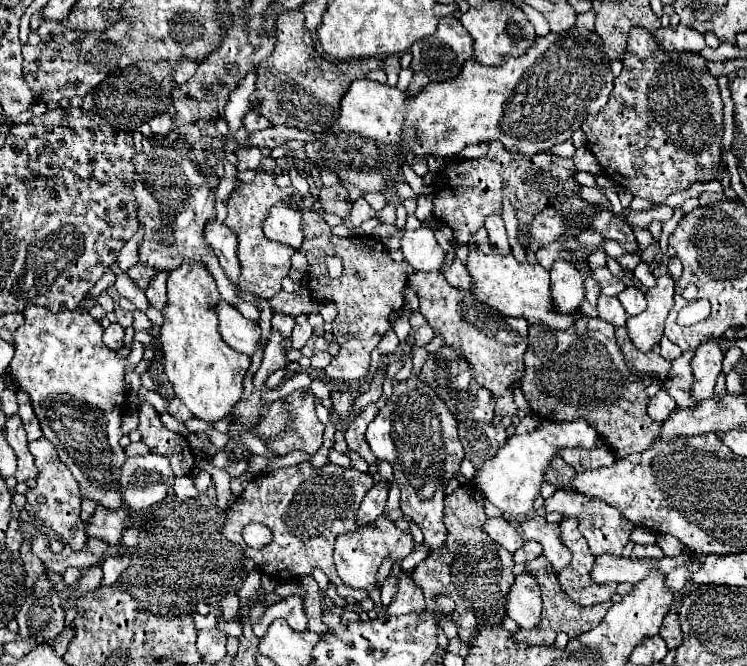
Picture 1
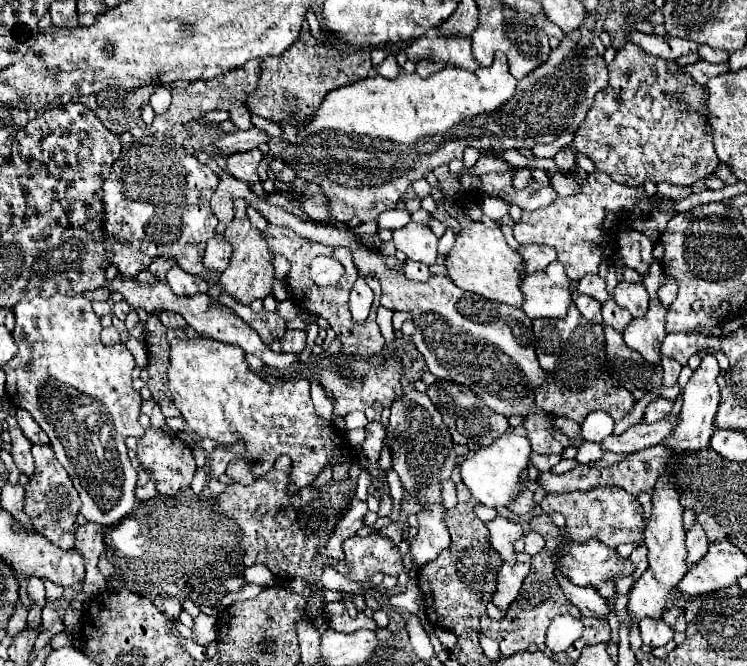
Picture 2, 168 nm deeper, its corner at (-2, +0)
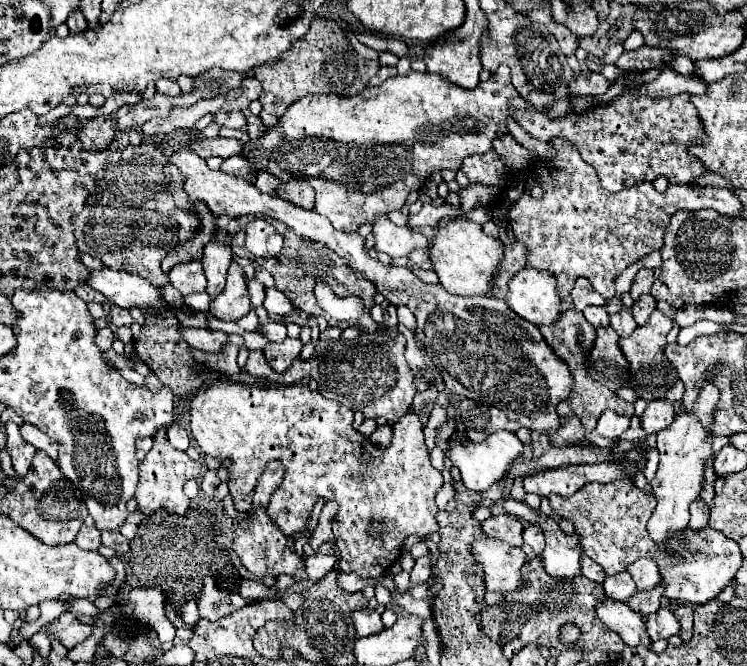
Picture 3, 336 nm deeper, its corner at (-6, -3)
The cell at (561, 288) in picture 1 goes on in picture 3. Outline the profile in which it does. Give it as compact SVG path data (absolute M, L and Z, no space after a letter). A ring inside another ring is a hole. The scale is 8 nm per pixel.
M522 269L512 277L506 303L514 313L534 325L550 325L562 313L562 297L556 293L556 277L536 269Z

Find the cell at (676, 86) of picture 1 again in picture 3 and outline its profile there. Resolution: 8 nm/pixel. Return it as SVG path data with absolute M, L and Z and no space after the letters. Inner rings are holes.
M626 71L626 75L616 77L612 83L620 85L622 93L608 105L580 117L572 113L550 121L536 111L516 111L516 119L538 141L560 137L576 145L582 159L598 171L602 187L612 193L630 189L644 181L654 181L660 175L666 177L670 185L688 185L708 171L698 157L688 153L688 145L702 145L706 137L698 111L690 101L692 95L682 93L670 99L640 97L640 87L644 85L640 77L642 71Z

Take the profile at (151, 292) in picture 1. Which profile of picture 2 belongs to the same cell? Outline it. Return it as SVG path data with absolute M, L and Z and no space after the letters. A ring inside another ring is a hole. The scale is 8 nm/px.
M158 314L158 316L162 318L162 324L166 328L180 328L180 330L188 328L188 324L184 322L184 318L180 318L180 314Z

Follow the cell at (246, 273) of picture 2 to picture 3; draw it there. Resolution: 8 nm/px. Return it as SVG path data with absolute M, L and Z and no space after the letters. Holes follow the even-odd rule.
M232 261L228 269L228 281L224 291L212 299L210 311L220 321L238 321L250 311L250 293L248 293L248 277L244 269Z

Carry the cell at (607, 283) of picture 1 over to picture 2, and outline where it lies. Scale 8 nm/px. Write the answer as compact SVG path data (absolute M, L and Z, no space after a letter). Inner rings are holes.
M584 276L582 280L578 280L576 290L578 290L578 294L588 294L588 296L592 296L594 300L598 300L602 304L608 300L606 282L600 276Z

